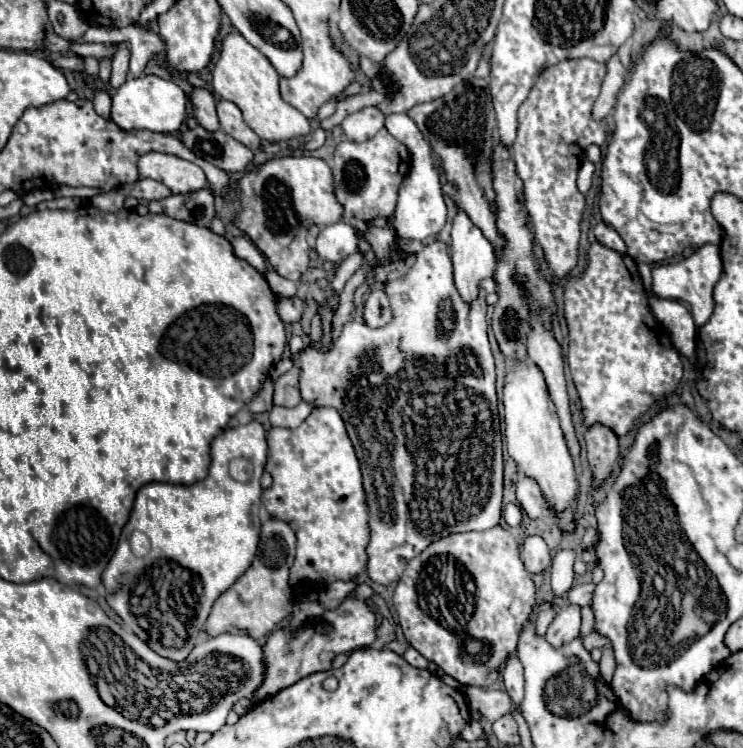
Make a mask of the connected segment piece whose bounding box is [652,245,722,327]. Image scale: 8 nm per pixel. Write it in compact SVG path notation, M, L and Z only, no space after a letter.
M702 245L690 257L678 263L662 263L652 269L652 291L662 299L682 299L692 305L696 327L708 321L714 309L712 289L722 275L722 259L718 255L718 245Z

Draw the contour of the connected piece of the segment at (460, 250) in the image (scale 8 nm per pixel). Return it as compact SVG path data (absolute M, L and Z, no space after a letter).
M456 207L456 217L452 221L452 265L454 265L454 281L460 295L470 303L478 295L478 281L484 277L492 277L494 273L494 249L492 243L484 237L484 233L472 223L472 219Z

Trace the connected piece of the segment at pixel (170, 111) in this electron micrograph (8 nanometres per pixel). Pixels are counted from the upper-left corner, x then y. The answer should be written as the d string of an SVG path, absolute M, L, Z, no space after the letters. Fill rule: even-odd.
M142 75L136 79L126 79L112 95L110 119L124 131L148 129L156 133L176 133L186 117L186 95L184 91L168 79L158 75Z

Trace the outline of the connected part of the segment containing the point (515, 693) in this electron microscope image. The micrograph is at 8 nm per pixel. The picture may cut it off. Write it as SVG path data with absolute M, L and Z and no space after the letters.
M510 657L502 667L502 679L506 685L506 693L510 695L514 707L520 711L522 699L524 699L524 675L522 675L522 663L518 657Z

